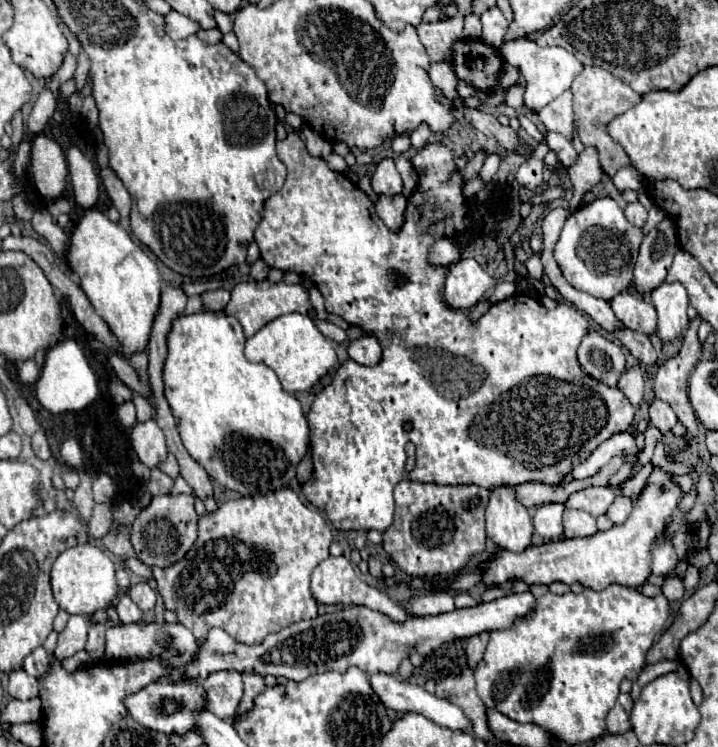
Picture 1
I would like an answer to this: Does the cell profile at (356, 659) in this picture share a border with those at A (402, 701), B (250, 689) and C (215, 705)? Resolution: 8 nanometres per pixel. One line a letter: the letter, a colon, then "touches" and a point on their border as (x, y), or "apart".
A: touches (383, 672)
B: touches (253, 671)
C: touches (221, 670)

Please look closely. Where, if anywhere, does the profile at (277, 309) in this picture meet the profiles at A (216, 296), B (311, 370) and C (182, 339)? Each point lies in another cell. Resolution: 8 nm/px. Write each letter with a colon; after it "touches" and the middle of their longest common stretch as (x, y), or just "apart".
A: touches (228, 300)
B: touches (276, 318)
C: touches (237, 322)

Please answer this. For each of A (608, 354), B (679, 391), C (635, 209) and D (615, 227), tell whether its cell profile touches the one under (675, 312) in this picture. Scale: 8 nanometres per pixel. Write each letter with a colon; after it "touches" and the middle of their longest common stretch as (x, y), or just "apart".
A: apart
B: touches (686, 328)
C: apart
D: apart

